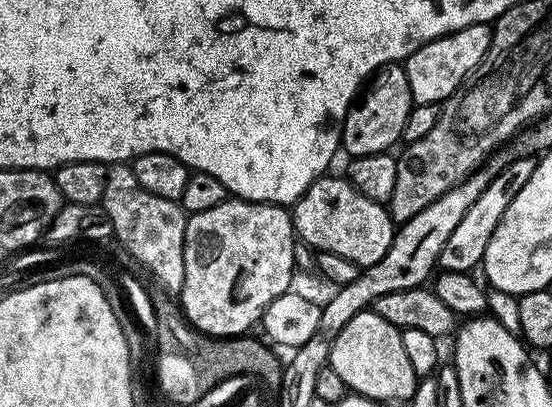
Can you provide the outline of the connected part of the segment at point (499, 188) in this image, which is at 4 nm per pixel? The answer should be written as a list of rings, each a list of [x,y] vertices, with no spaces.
[[[535,156],[516,157],[509,160],[508,164],[493,176],[486,191],[482,191],[482,195],[478,195],[478,199],[474,199],[470,211],[466,211],[466,215],[462,215],[458,227],[454,227],[450,239],[446,239],[446,247],[442,247],[442,255],[438,262],[441,270],[472,273],[475,265],[477,268],[483,262],[486,255],[486,243],[490,243],[490,235],[494,235],[506,207],[510,207],[510,203],[514,203],[514,195],[518,195],[518,191],[522,191],[522,187],[526,187],[530,175],[534,175],[536,163]]]

